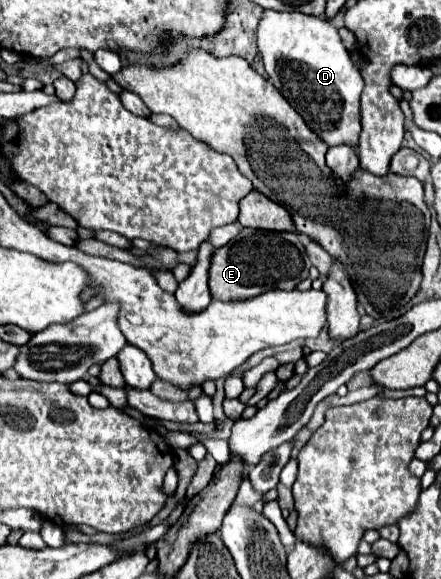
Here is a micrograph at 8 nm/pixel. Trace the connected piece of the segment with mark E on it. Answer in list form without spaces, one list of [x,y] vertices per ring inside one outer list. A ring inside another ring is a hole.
[[[240,229],[238,237],[216,249],[210,259],[210,295],[216,301],[244,301],[266,291],[292,291],[308,277],[310,263],[296,233]]]

